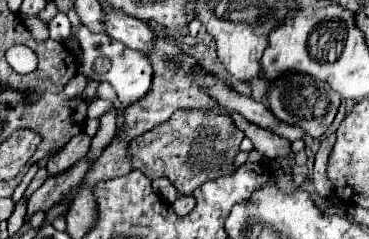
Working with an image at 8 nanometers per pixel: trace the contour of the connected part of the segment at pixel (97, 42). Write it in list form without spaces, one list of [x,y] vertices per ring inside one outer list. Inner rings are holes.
[[[79,25],[75,35],[77,35],[79,47],[83,51],[81,59],[79,59],[79,73],[85,73],[89,79],[95,79],[95,81],[107,81],[115,89],[121,107],[127,107],[129,103],[141,99],[149,91],[151,79],[153,79],[153,67],[151,67],[145,53],[135,51],[135,49],[127,49],[127,47],[123,47],[123,43],[111,39],[105,33],[93,33],[85,25]],[[99,59],[105,59],[107,71],[97,71]]]

